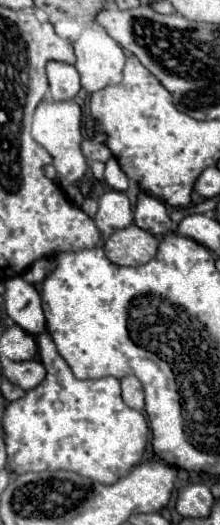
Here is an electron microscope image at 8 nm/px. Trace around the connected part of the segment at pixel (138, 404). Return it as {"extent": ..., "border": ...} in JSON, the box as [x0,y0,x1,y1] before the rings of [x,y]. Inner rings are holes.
{"extent":[121,377,145,411],"border":[[[123,377],[121,379],[121,391],[123,391],[123,401],[131,409],[143,411],[143,407],[145,407],[145,395],[143,395],[143,387],[141,387],[137,377]]]}

